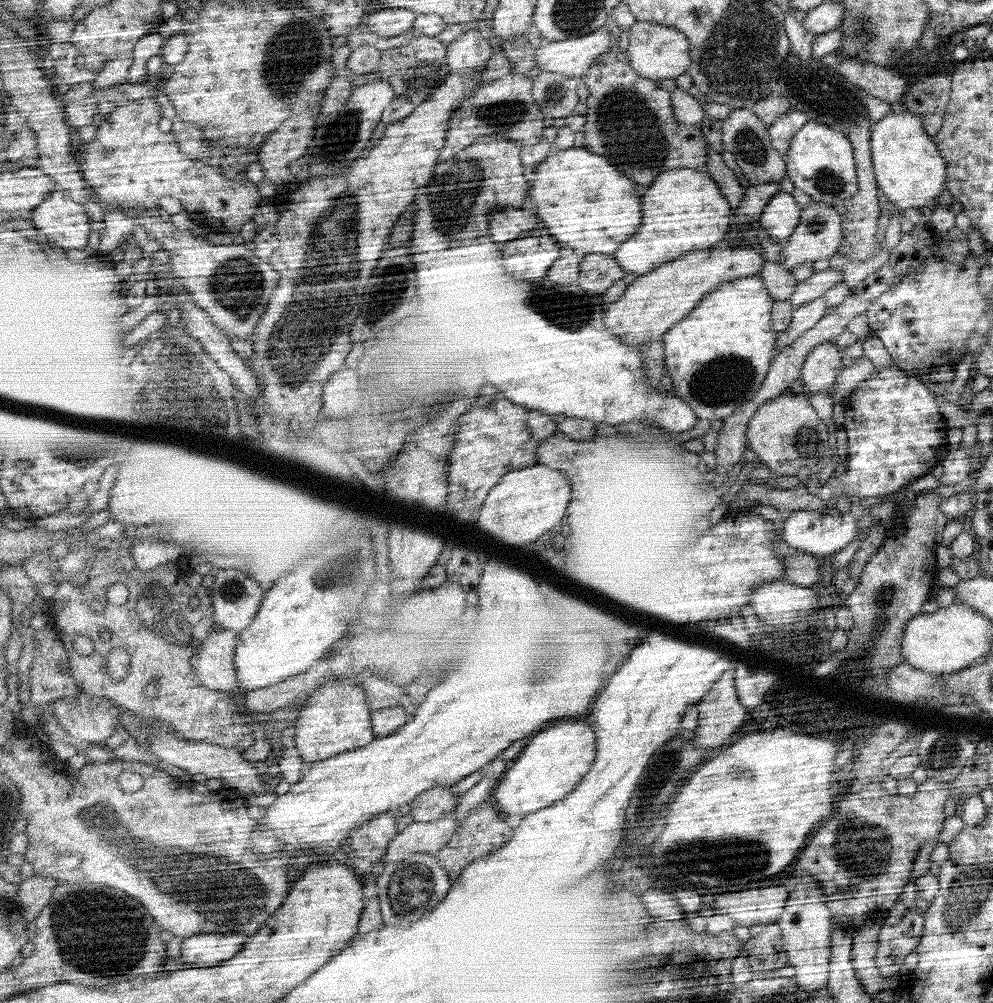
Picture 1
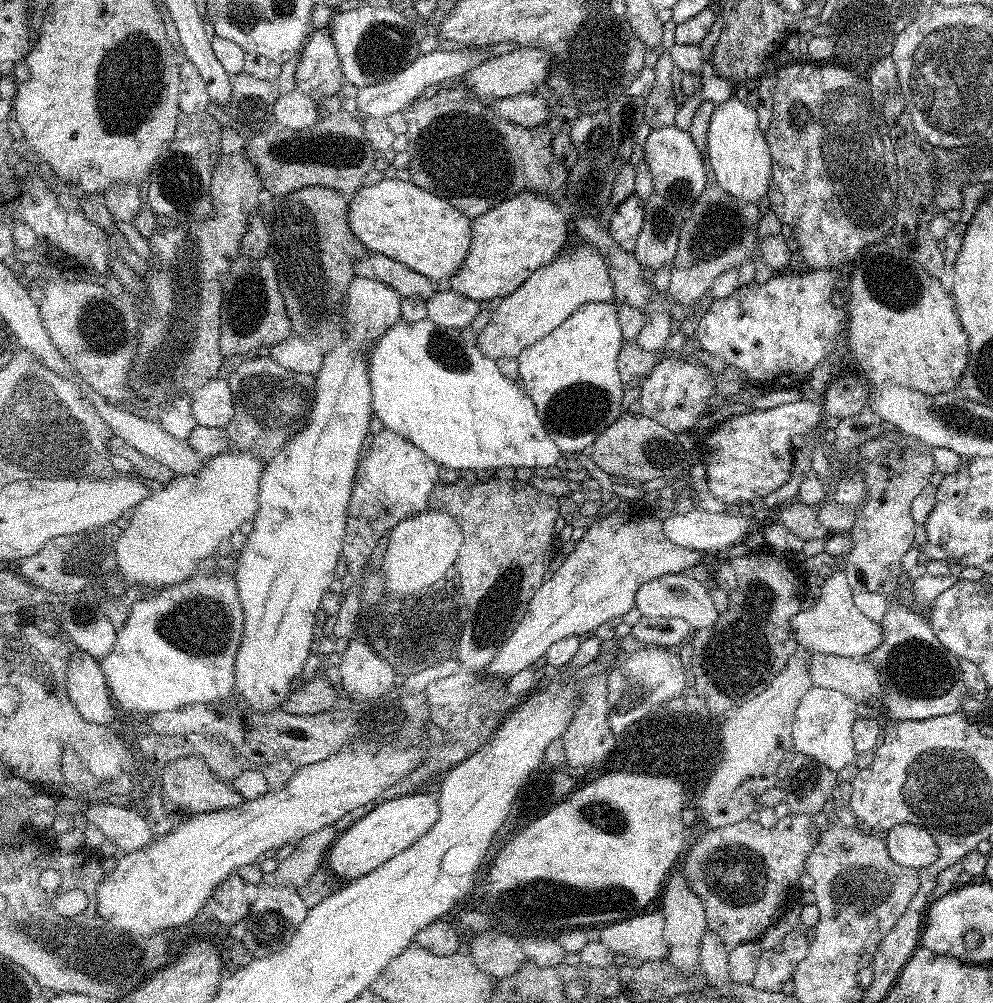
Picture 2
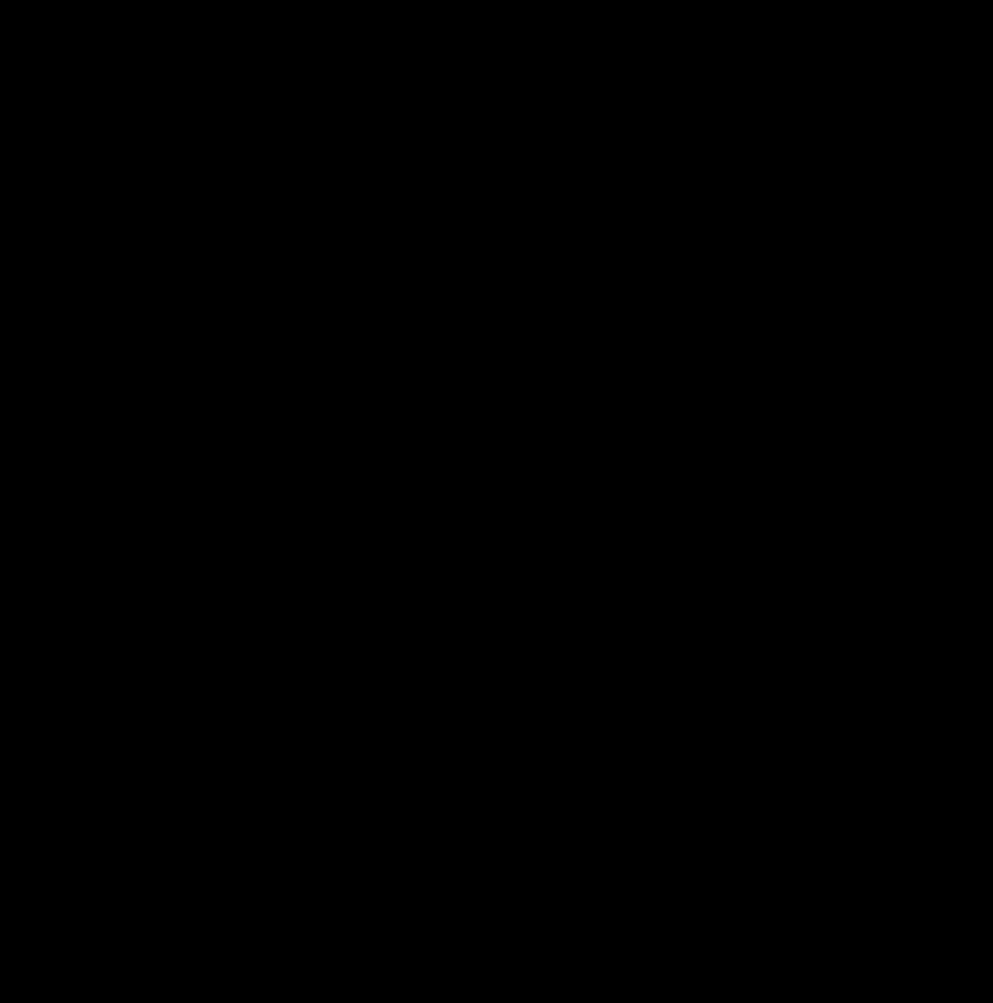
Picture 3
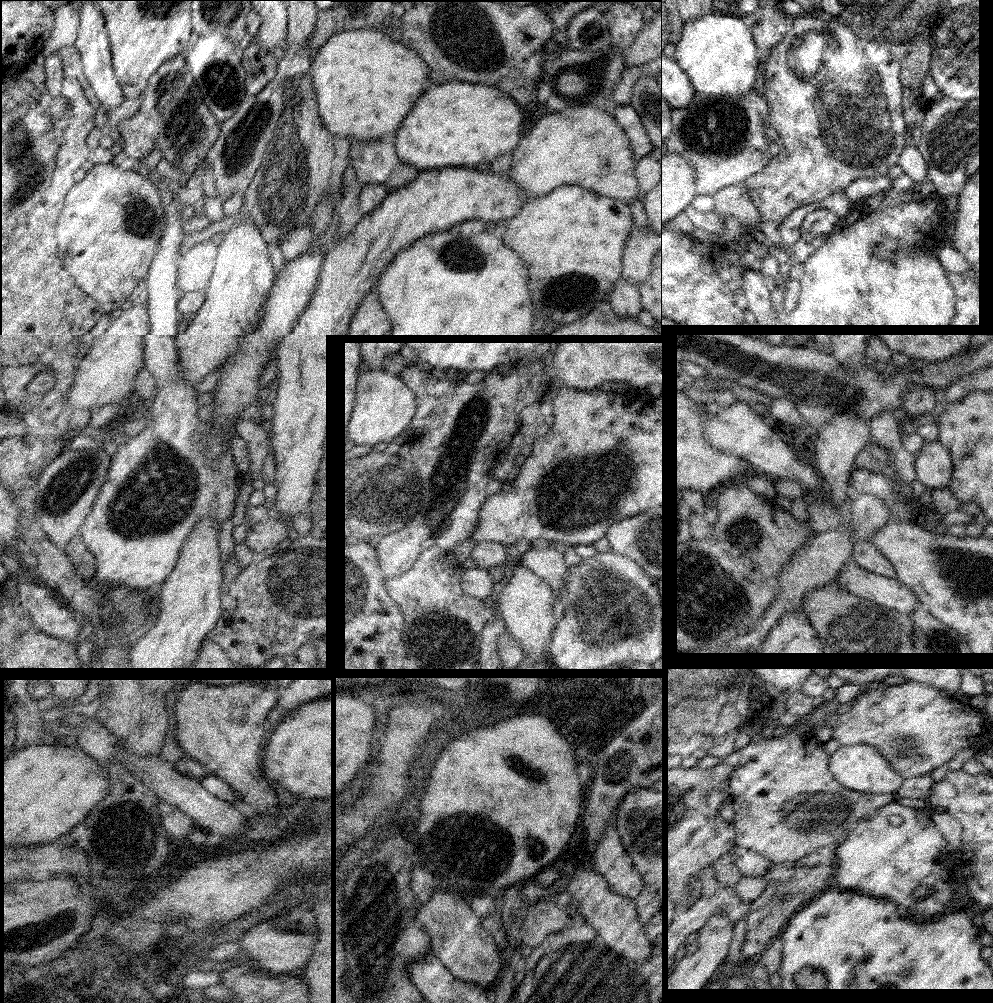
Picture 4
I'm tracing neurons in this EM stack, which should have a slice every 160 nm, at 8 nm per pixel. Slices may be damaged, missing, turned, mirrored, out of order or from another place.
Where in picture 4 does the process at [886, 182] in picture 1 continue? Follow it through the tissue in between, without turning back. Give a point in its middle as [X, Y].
[718, 56]

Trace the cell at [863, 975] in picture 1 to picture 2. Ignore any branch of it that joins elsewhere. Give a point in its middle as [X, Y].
[743, 961]

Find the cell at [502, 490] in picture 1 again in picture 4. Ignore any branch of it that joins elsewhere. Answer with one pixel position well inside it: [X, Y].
[384, 408]

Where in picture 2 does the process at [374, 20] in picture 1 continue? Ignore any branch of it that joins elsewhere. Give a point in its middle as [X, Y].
[232, 57]

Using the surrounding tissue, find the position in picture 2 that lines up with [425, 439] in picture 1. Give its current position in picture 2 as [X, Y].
[311, 467]

